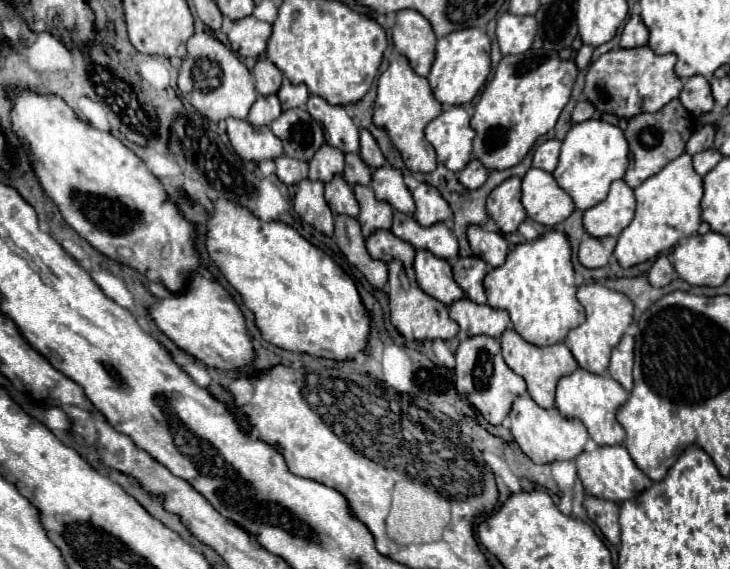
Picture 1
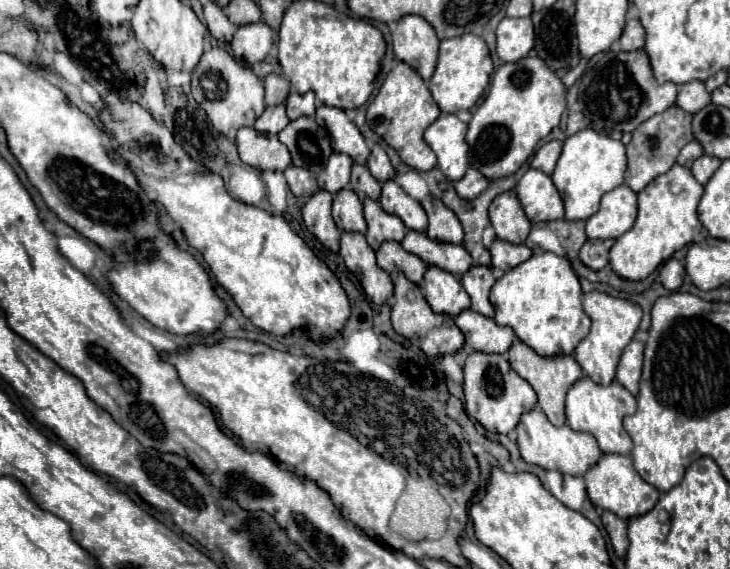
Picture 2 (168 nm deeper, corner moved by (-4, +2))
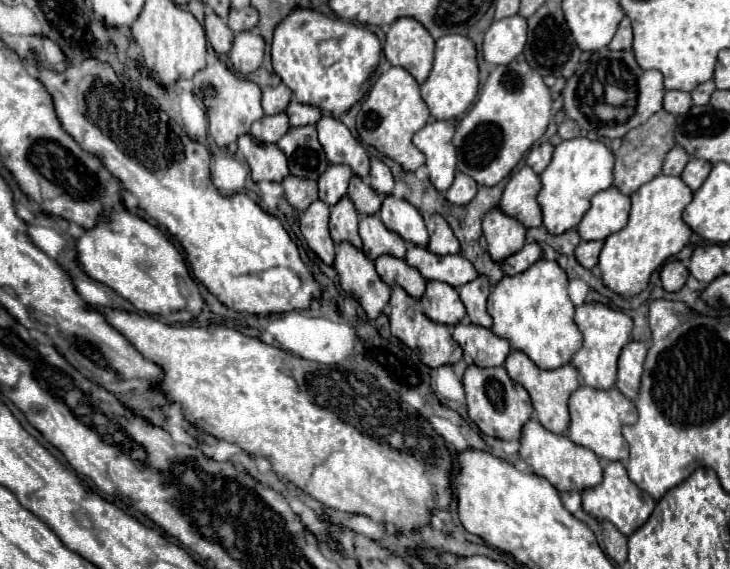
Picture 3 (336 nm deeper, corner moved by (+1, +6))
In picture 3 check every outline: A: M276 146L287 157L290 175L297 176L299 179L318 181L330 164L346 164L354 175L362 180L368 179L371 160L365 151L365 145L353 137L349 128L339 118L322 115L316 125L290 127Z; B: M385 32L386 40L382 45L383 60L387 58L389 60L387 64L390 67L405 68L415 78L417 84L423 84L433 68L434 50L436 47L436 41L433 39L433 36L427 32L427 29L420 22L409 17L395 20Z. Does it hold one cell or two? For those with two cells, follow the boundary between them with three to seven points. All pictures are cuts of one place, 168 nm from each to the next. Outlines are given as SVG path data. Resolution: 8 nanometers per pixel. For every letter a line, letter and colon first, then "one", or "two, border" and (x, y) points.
A: two, border (316, 125), (317, 139), (328, 164)
B: one

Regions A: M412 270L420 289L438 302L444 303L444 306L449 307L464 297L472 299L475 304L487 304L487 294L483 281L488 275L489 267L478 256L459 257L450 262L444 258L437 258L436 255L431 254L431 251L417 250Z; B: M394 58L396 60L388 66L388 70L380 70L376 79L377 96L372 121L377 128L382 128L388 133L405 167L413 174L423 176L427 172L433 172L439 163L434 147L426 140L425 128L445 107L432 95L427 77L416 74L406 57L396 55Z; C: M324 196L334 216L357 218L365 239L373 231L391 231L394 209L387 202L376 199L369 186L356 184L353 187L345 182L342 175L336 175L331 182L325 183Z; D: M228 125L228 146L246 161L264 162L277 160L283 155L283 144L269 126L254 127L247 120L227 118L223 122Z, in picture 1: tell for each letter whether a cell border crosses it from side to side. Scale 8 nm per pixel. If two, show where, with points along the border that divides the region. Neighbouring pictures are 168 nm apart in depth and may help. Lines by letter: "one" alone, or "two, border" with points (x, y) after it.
A: two, border (450, 262), (452, 277), (465, 296)
B: one
C: two, border (353, 187), (352, 193), (359, 208), (357, 217)
D: one

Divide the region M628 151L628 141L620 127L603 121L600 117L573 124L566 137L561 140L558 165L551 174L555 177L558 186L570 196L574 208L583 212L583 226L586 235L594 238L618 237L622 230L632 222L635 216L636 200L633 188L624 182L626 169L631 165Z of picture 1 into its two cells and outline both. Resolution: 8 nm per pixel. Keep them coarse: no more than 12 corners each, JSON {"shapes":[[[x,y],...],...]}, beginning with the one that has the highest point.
{"shapes":[[[571,126],[551,174],[584,213],[631,165],[620,127]],[[615,180],[583,213],[586,235],[618,237],[635,216],[633,188]]]}

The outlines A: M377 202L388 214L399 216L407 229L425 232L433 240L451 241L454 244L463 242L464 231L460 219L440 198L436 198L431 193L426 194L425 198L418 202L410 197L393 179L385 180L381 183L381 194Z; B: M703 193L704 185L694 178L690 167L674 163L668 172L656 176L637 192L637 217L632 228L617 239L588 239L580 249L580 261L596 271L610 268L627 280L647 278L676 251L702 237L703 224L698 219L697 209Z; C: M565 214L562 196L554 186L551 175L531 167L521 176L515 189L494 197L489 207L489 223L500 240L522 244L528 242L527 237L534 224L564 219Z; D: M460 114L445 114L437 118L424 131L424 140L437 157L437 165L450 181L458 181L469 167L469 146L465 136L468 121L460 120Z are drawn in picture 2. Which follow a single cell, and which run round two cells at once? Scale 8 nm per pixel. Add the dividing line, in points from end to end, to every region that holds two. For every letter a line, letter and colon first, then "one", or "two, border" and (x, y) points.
A: two, border (421, 202), (420, 205), (426, 214), (427, 226), (424, 229), (425, 231)
B: two, border (615, 239), (608, 252), (609, 267)
C: two, border (515, 189), (515, 194), (525, 216), (532, 225)
D: one

